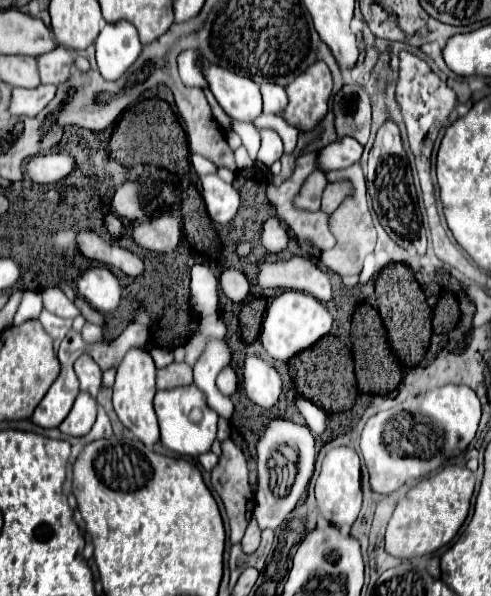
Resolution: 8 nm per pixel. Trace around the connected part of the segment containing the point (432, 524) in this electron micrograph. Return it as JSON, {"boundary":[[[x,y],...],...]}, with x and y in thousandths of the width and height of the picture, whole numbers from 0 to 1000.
{"boundary":[[[906,782],[894,795],[857,805],[809,846],[784,896],[784,923],[809,936],[849,936],[910,916],[943,883],[967,819],[967,799],[955,785]]]}

